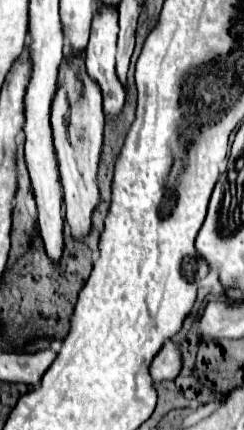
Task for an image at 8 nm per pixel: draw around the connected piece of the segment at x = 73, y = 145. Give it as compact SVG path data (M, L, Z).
M63 57L59 67L59 83L51 101L51 129L53 145L59 163L59 179L63 187L63 203L67 209L67 223L73 237L81 239L91 231L91 215L99 201L97 167L103 143L103 105L101 89L85 69L85 57Z

